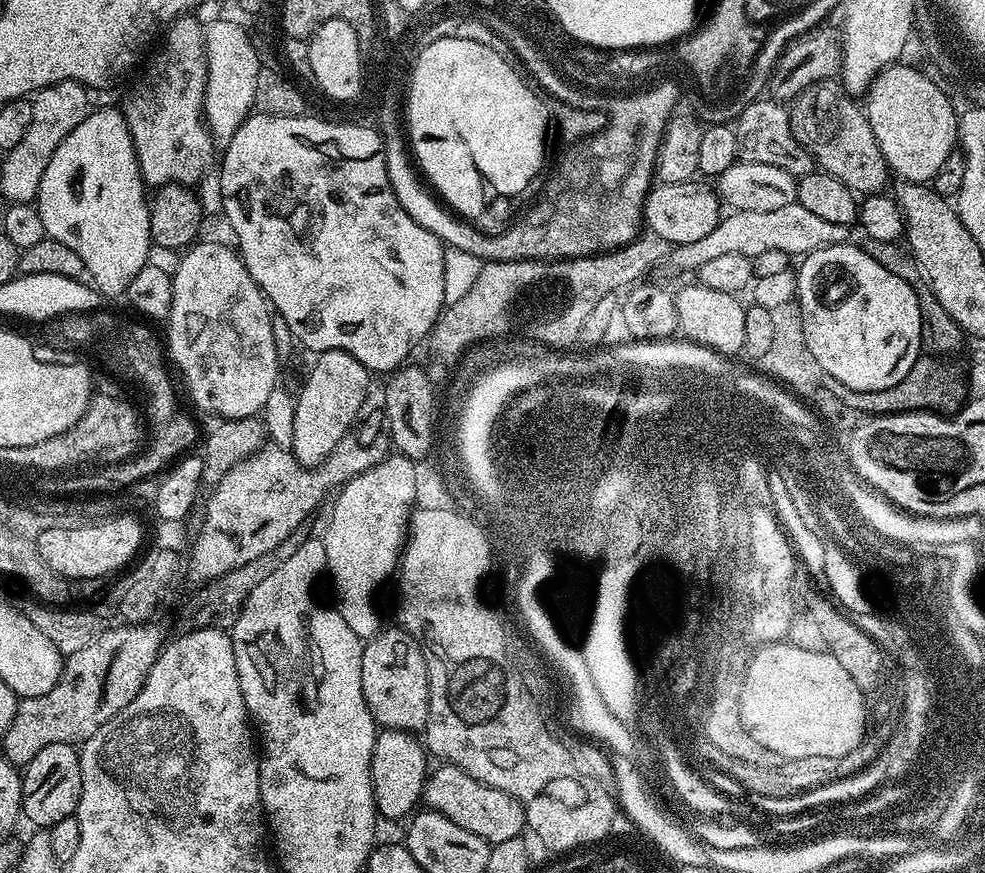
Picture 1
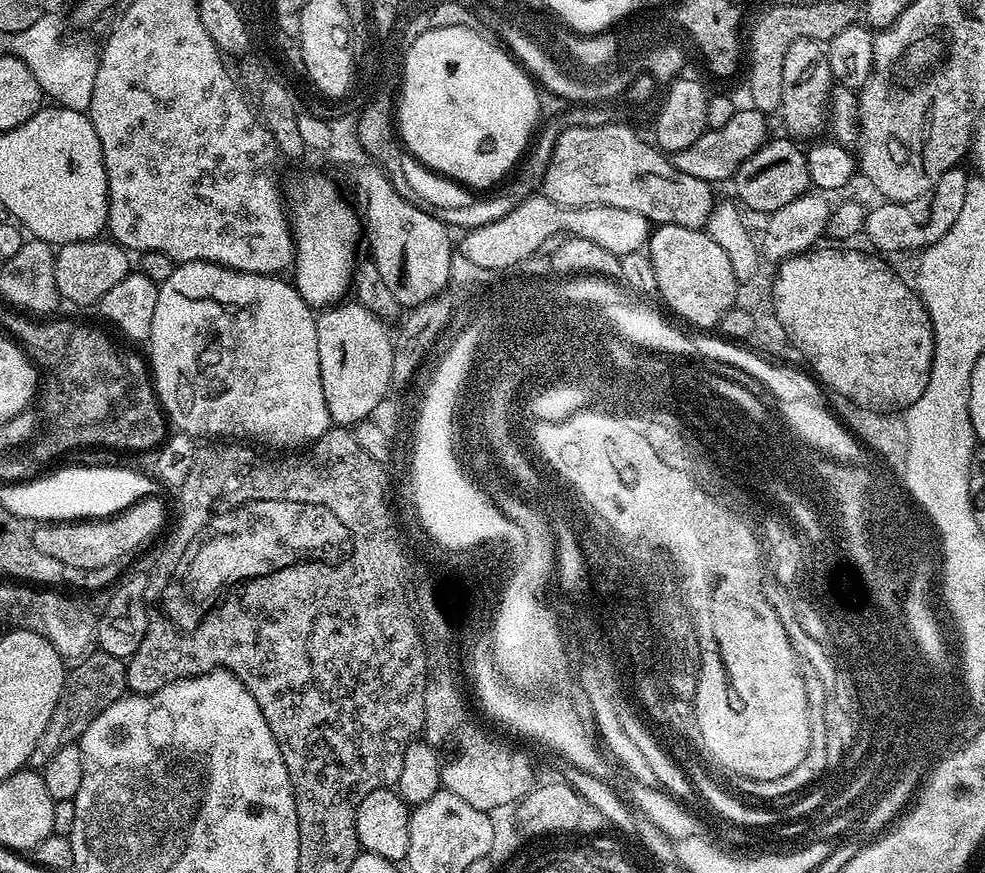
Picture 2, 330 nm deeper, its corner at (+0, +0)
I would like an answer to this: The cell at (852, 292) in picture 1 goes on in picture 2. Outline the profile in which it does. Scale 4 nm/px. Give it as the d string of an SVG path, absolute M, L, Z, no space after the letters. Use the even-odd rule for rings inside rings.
M839 247L824 248L821 252L817 250L803 251L799 255L791 256L779 265L775 270L774 283L772 286L772 301L778 322L784 328L784 335L788 337L791 347L796 348L802 355L808 359L811 375L826 389L829 393L837 392L843 398L848 398L864 408L896 408L898 406L910 407L912 403L917 402L920 395L920 388L924 388L924 376L928 376L928 352L935 343L932 335L931 319L924 303L919 295L911 287L907 288L882 261L876 256L867 256L864 252L839 252Z

